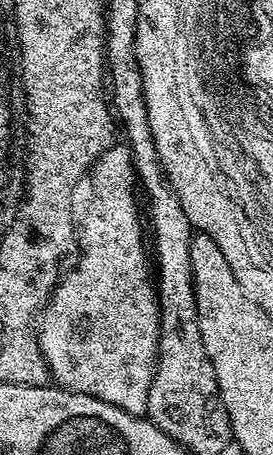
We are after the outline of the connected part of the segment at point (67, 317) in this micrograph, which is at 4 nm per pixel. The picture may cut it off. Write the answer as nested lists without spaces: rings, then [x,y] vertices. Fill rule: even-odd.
[[[114,143],[111,145],[100,158],[95,161],[92,165],[91,169],[88,170],[86,174],[86,186],[88,185],[88,214],[84,217],[84,233],[82,229],[82,241],[84,237],[84,254],[81,255],[80,258],[76,261],[76,266],[73,267],[72,270],[69,271],[68,274],[61,276],[59,278],[58,284],[55,289],[52,291],[51,297],[48,298],[48,304],[44,306],[39,318],[38,318],[38,336],[40,339],[40,349],[44,352],[44,358],[46,359],[46,363],[48,364],[48,371],[51,377],[51,380],[55,382],[59,388],[69,389],[71,393],[81,393],[82,395],[90,395],[94,399],[102,399],[106,403],[110,403],[114,407],[118,407],[122,411],[126,411],[127,413],[131,413],[133,415],[144,415],[147,411],[147,396],[150,394],[150,387],[152,380],[155,377],[156,367],[157,367],[157,353],[160,351],[159,349],[159,339],[160,339],[160,302],[157,298],[157,286],[154,284],[153,278],[150,276],[148,278],[148,261],[150,265],[150,249],[146,244],[144,246],[144,231],[146,235],[146,229],[140,226],[140,209],[136,206],[136,191],[138,193],[137,185],[137,173],[135,169],[135,163],[132,162],[132,152],[129,149],[127,144],[124,143]]]

